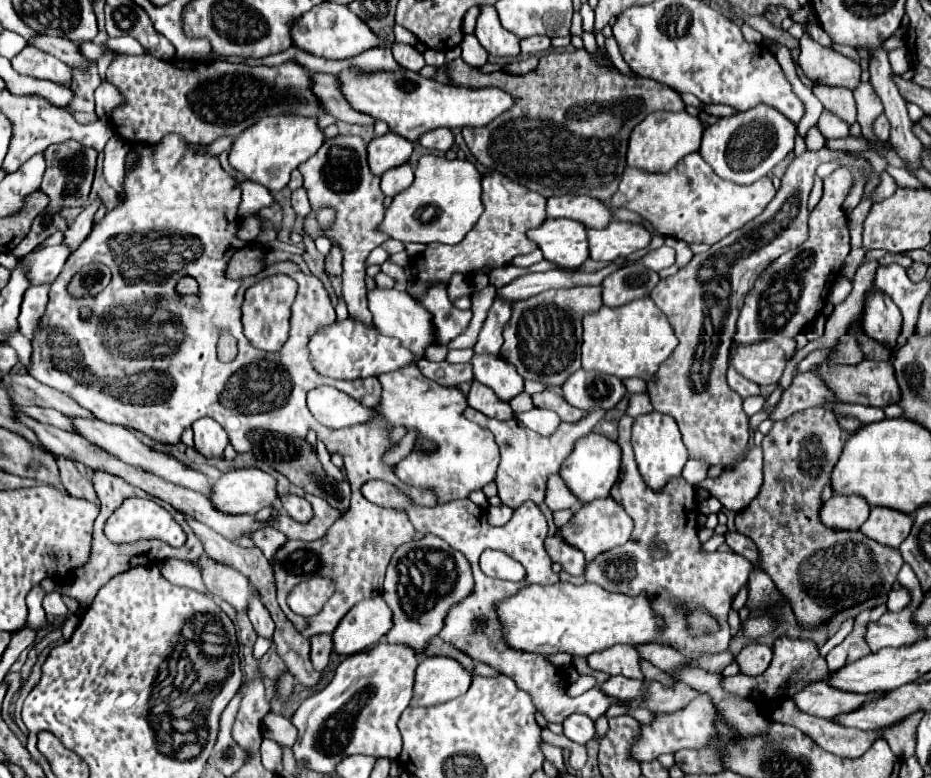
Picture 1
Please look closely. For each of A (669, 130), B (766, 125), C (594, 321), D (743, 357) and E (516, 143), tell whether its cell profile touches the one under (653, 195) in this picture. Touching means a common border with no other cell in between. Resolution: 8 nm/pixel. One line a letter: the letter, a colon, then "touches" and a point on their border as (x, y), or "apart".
A: touches (661, 172)
B: touches (724, 178)
C: apart
D: apart
E: touches (618, 184)

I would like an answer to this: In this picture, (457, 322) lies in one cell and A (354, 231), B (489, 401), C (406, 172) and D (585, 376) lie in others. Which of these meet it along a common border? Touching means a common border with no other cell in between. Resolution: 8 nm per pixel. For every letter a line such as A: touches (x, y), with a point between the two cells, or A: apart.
A: apart
B: apart
C: apart
D: apart

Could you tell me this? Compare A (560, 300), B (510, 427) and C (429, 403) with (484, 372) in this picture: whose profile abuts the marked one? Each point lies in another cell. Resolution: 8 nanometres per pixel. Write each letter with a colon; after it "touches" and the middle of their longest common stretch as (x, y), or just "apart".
A: touches (513, 366)
B: apart
C: apart

